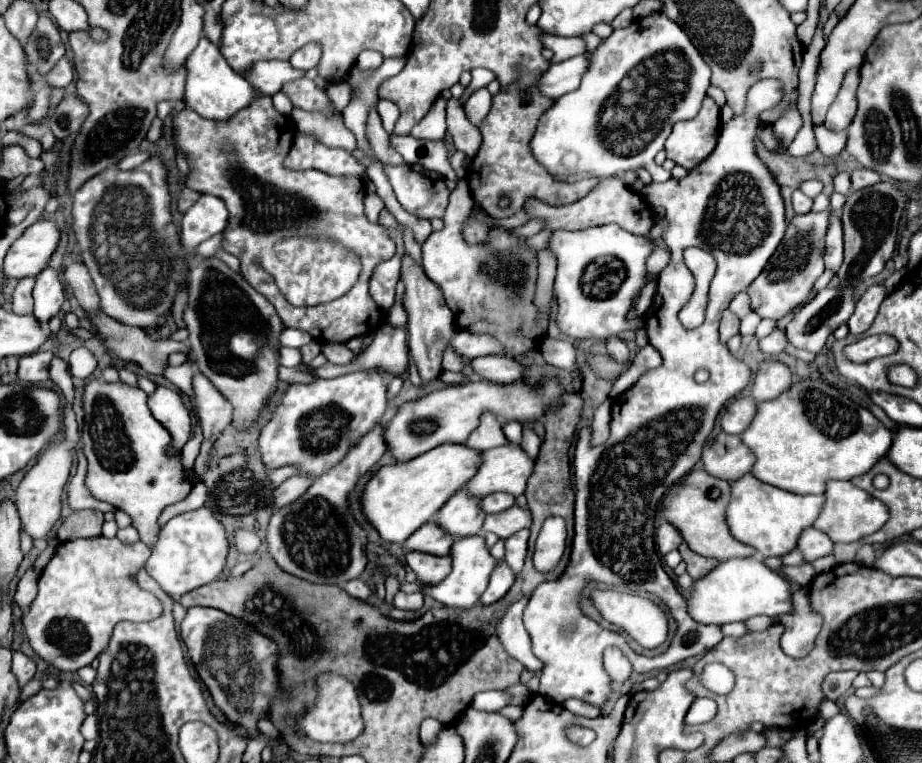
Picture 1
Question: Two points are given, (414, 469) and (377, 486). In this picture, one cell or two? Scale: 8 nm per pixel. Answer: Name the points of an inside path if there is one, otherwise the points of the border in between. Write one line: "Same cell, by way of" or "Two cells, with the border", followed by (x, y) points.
Same cell, by way of (376, 492)

